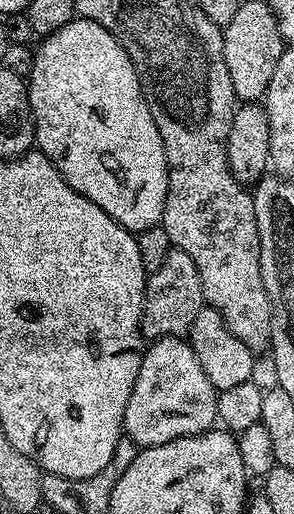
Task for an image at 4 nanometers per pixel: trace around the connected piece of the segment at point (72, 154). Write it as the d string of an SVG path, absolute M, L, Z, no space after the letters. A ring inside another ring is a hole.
M79 16L41 42L44 43L40 47L35 47L32 70L26 79L28 103L36 129L35 149L58 168L74 192L98 204L98 208L118 224L133 232L161 225L168 191L166 152L130 56L105 26Z

